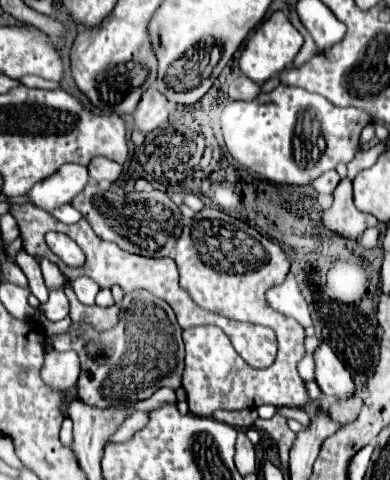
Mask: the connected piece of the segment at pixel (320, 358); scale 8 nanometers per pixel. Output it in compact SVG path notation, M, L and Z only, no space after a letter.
M322 342L314 350L314 364L316 364L314 368L316 384L322 390L322 394L334 396L334 398L346 398L356 392L350 372L338 360L338 356L328 348L328 344Z

